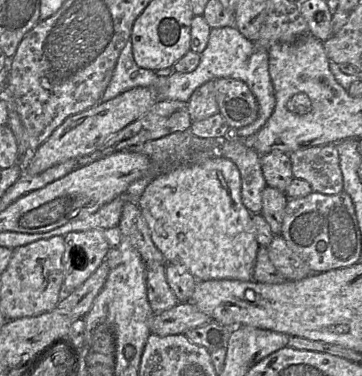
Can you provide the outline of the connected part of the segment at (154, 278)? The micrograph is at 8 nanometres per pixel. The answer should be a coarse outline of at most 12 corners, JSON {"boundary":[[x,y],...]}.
{"boundary":[[146,264],[148,302],[154,314],[179,303],[164,264]]}

